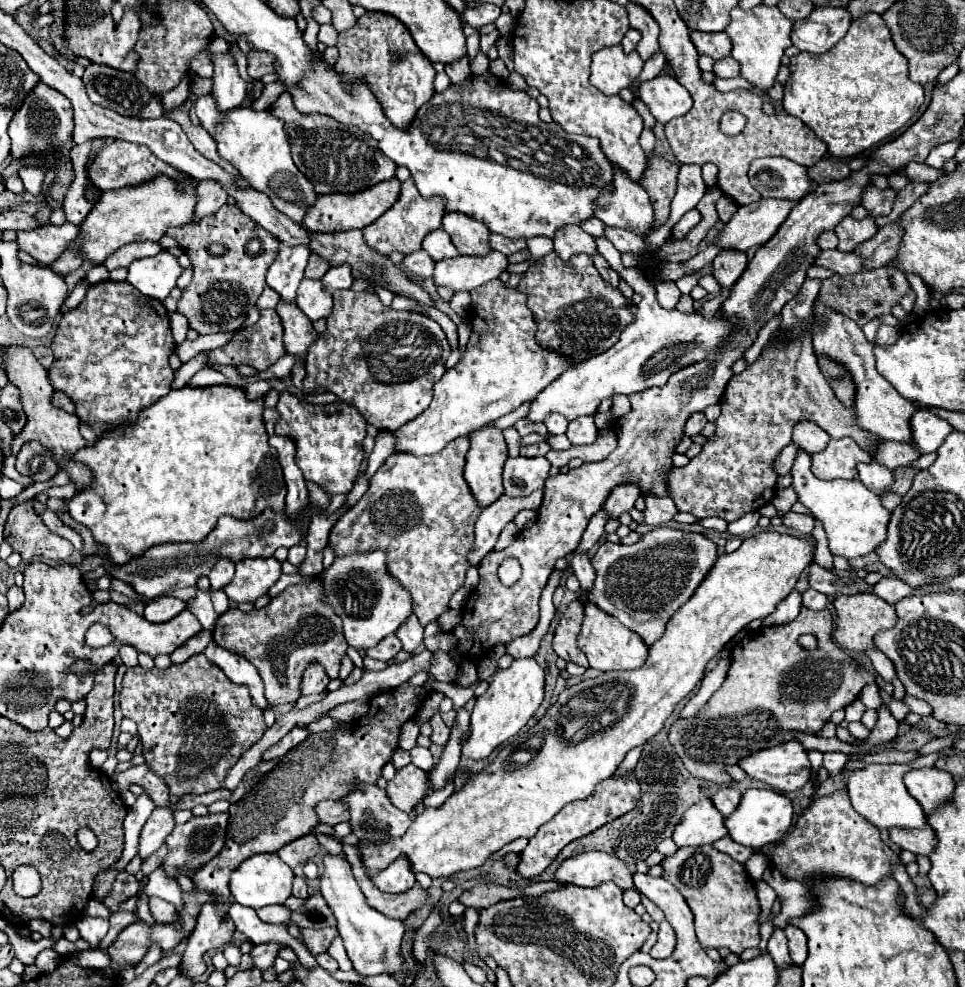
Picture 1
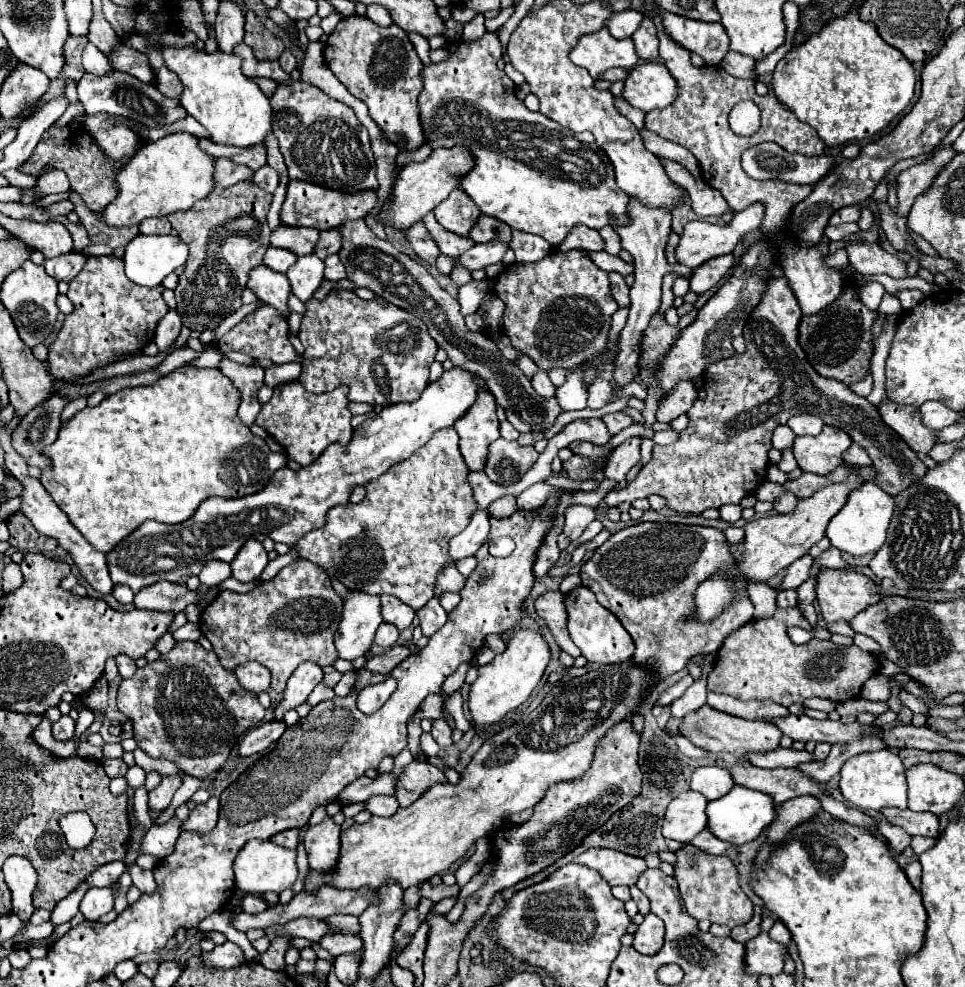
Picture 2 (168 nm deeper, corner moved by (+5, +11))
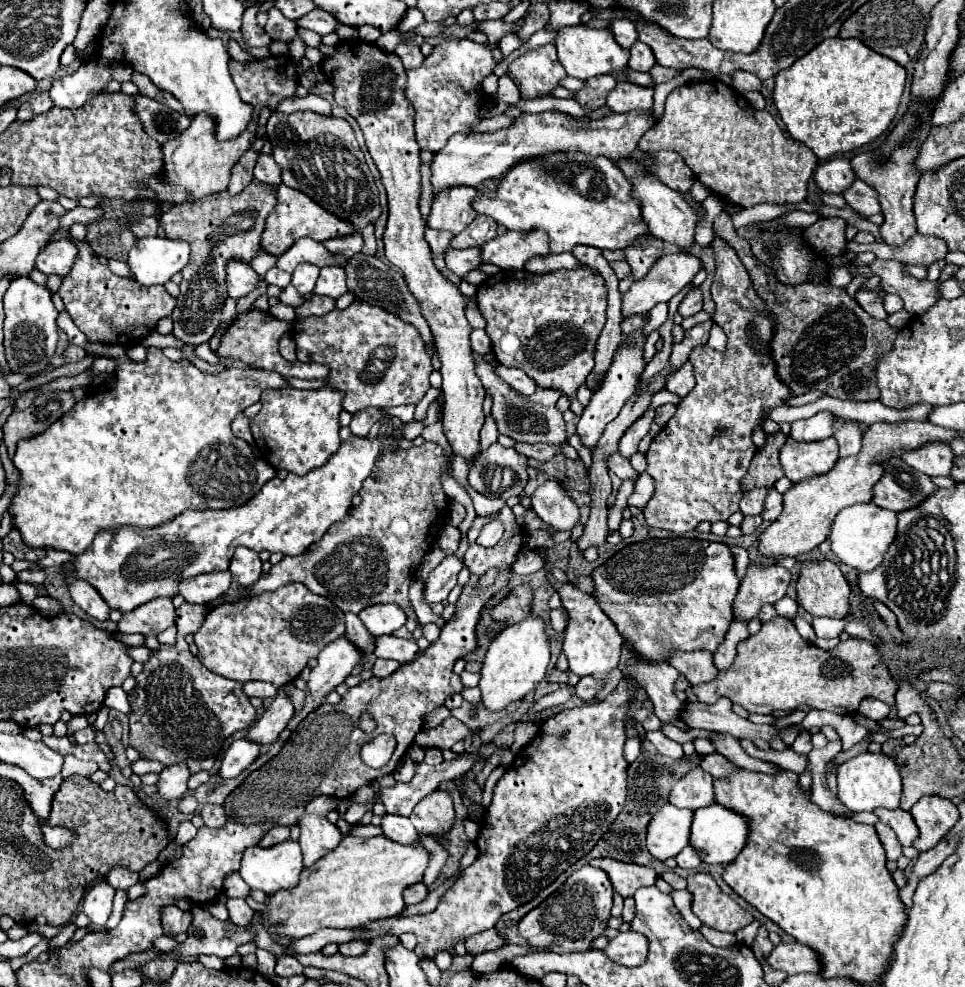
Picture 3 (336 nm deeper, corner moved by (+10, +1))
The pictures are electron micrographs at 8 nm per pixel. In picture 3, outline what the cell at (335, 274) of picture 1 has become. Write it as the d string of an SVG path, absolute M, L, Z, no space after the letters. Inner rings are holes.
M328 266L320 270L320 278L316 282L314 294L320 296L328 296L328 298L338 298L342 294L346 294L346 270L338 268L338 266Z

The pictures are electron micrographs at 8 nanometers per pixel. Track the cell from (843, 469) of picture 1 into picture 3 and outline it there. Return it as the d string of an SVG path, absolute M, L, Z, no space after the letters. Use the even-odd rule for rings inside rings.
M788 438L780 450L780 466L792 482L824 474L838 462L836 438L820 442L798 442Z

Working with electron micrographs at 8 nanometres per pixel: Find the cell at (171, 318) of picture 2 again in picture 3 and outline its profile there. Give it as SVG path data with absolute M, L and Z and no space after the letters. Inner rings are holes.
M60 312L58 328L66 332L70 344L86 346L90 354L118 358L114 372L118 376L114 376L112 388L88 392L46 432L18 442L12 464L20 474L20 482L8 512L26 546L66 550L78 556L88 550L100 528L124 524L154 528L188 508L220 510L242 506L258 494L258 484L264 486L276 476L276 470L266 460L258 460L252 448L232 434L230 424L244 408L258 402L264 390L288 386L280 374L252 368L226 368L206 374L190 362L168 360L160 348L148 348L148 358L132 364L124 358L122 346L90 344L66 312Z

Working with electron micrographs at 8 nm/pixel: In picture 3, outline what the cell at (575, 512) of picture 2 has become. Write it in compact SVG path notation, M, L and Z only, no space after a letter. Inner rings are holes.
M548 480L532 494L532 510L556 530L572 530L580 518L576 502L562 490L560 482Z

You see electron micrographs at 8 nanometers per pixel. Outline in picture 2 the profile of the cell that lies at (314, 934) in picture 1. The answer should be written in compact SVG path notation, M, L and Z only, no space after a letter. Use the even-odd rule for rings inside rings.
M329 916L325 920L329 924L329 928L333 930L333 934L359 934L359 920L355 916Z

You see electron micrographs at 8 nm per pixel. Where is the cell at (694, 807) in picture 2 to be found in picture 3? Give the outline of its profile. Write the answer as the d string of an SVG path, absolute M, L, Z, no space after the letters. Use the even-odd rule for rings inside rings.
M664 804L660 812L646 826L646 848L656 860L674 858L684 846L688 846L692 810Z

